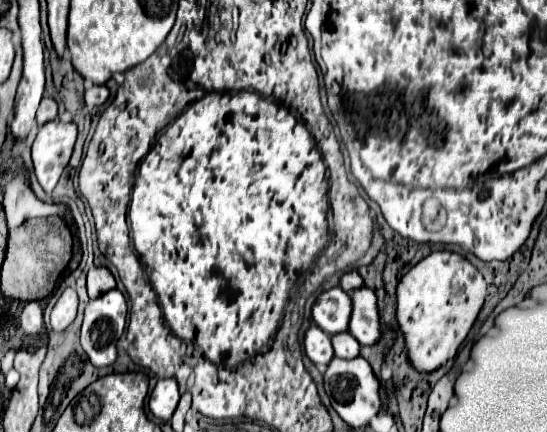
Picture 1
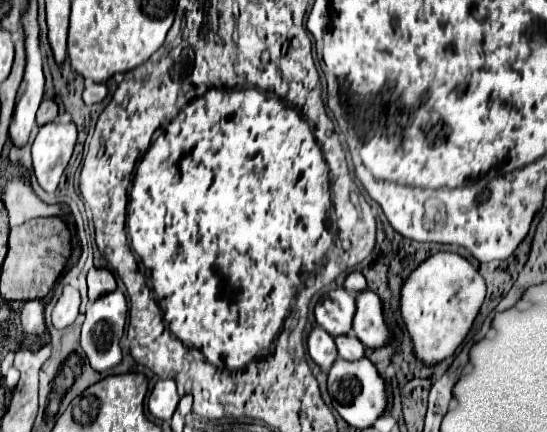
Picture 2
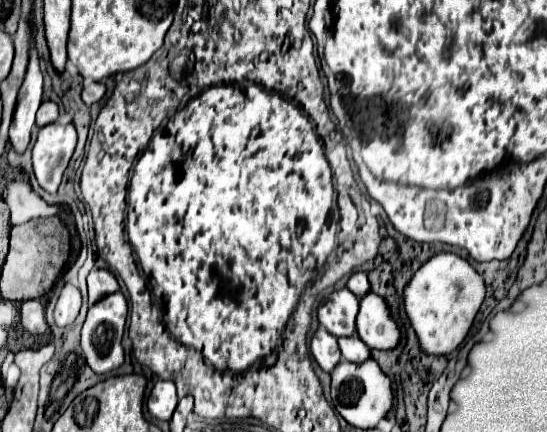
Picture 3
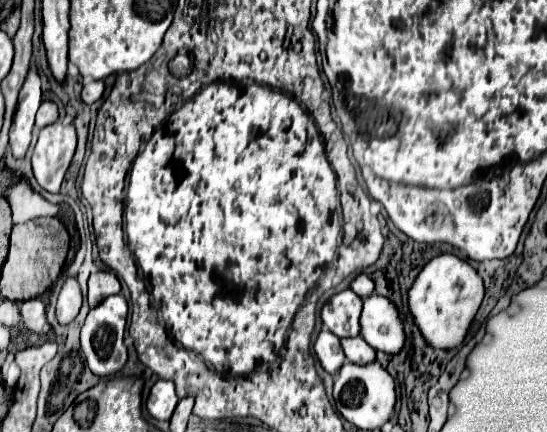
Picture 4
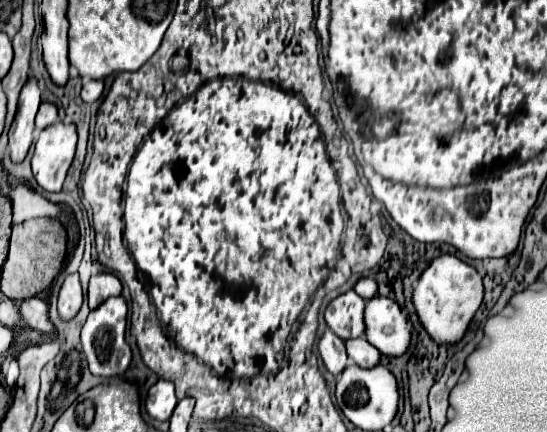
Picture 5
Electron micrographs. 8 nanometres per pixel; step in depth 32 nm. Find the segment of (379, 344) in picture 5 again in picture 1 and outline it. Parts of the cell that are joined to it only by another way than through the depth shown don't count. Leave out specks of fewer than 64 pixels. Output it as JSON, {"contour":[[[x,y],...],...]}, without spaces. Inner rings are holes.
{"contour":[[[366,286],[352,290],[352,314],[350,314],[350,322],[348,322],[348,332],[360,344],[378,342],[380,328],[378,328],[376,294]]]}

